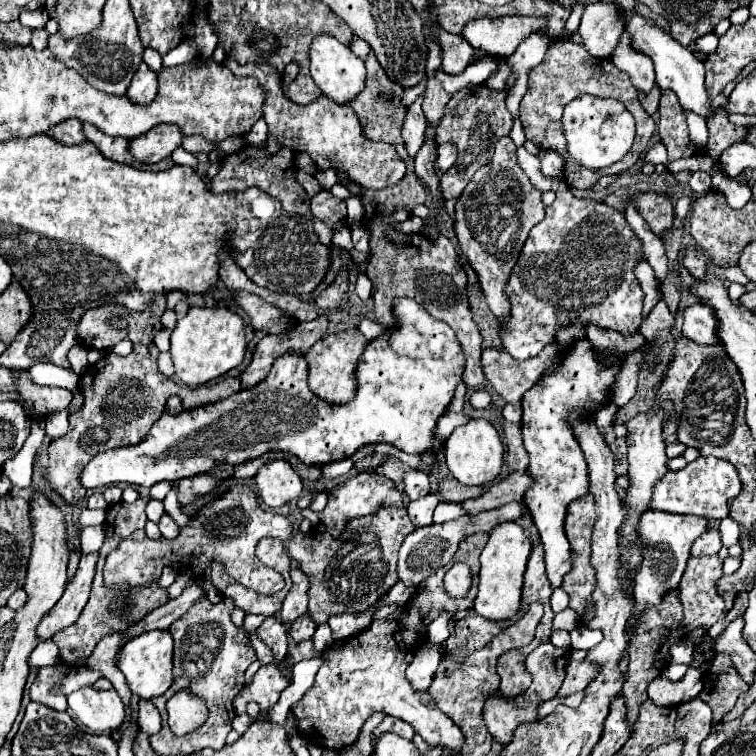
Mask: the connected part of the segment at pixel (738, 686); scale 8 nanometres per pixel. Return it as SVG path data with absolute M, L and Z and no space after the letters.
M717 654L713 658L711 670L705 674L705 686L699 698L711 706L713 722L719 722L723 714L735 706L737 698L747 692L747 688L749 686L731 664L731 658L727 658L727 654Z

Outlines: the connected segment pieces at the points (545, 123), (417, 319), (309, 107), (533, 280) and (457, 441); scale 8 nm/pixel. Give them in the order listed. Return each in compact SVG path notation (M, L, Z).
M565 38L565 40L557 40L555 44L551 44L545 60L529 72L527 92L521 100L521 122L523 122L523 130L525 130L527 140L531 140L533 144L537 144L539 148L545 148L545 150L561 150L561 112L567 102L571 102L573 98L577 98L581 94L607 96L607 98L615 98L615 100L623 102L625 108L633 114L633 118L637 122L637 134L635 134L635 142L633 142L633 148L629 150L629 154L625 154L625 158L621 158L619 162L615 162L607 170L593 170L591 172L585 168L567 168L569 186L579 188L579 190L591 188L605 174L619 174L619 172L629 170L645 152L647 142L655 130L655 122L639 104L637 90L633 88L629 76L625 72L617 70L617 66L613 66L611 58L593 60L581 44Z
M397 298L397 302L393 302L393 318L397 320L391 328L385 330L385 334L377 336L375 340L371 340L365 348L365 352L361 354L359 358L359 364L357 364L357 398L351 400L347 406L329 406L327 402L323 402L321 398L317 398L309 386L307 386L307 360L303 354L283 354L279 356L275 362L273 362L273 368L269 372L269 376L259 382L257 386L253 386L251 390L241 390L229 398L225 398L223 402L215 402L215 404L209 404L209 406L203 406L203 408L193 408L193 410L183 410L181 414L177 416L171 416L171 414L163 414L151 428L149 436L145 442L139 442L135 446L125 446L125 448L113 448L113 450L107 450L107 452L101 452L97 454L83 470L81 474L81 484L85 488L99 488L99 486L107 486L107 484L119 484L119 482L127 482L127 484L137 484L137 486L147 486L151 488L155 482L161 482L161 480L179 480L179 478L187 478L187 476L197 476L197 474L203 474L207 472L209 468L213 468L215 464L221 464L221 462L229 462L229 464L241 464L249 458L255 458L267 450L273 450L277 446L277 450L283 450L283 452L291 452L295 454L303 464L307 466L323 466L323 464L329 464L329 462L335 462L335 460L343 460L343 458L349 458L355 454L355 450L359 450L361 446L365 444L377 444L377 442L387 442L387 444L393 444L397 446L399 450L405 450L409 454L421 454L421 452L427 452L427 450L435 450L435 452L441 452L443 446L433 438L433 432L435 432L435 422L437 418L445 412L445 408L449 406L449 400L453 396L453 390L455 386L463 380L463 368L465 368L465 354L461 354L461 344L457 344L457 338L453 334L453 330L445 324L445 322L439 322L435 318L431 318L427 314L427 310L423 306L419 306L415 300L409 300L409 298Z
M225 58L223 64L237 76L253 76L265 90L265 106L263 106L263 118L269 126L269 132L277 138L279 146L291 148L293 152L307 152L319 170L327 168L341 168L347 170L351 180L359 182L365 188L381 190L387 186L397 184L405 174L405 162L397 156L393 146L385 142L371 142L363 138L363 128L359 124L359 118L349 106L337 106L331 98L325 98L323 94L315 98L313 102L299 106L289 102L285 98L279 76L273 66L267 64L247 64L241 66L239 62Z
M517 148L517 156L531 184L555 190L557 198L547 208L547 218L529 232L529 238L521 250L521 258L517 260L517 266L513 268L513 274L509 276L509 282L505 286L505 294L511 302L511 314L505 322L501 322L499 328L503 348L517 360L533 358L543 350L543 346L555 340L557 328L575 322L595 322L603 328L619 330L625 336L638 332L637 317L641 317L643 290L633 276L633 266L637 260L643 258L643 252L641 242L635 238L625 216L605 202L593 198L575 198L563 182L555 178L545 178L539 172L539 158L529 154L525 148Z
M471 418L467 424L453 430L453 434L445 442L445 460L449 472L457 482L465 486L481 486L493 480L503 466L503 444L491 422L483 418Z

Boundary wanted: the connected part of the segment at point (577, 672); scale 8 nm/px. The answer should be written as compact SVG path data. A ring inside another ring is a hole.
M569 662L565 682L559 688L557 696L565 698L565 696L581 692L595 678L595 674L597 674L597 666L593 666L591 662Z

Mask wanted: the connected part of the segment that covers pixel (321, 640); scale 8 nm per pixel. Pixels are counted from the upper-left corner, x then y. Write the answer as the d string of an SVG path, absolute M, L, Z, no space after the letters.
M319 624L313 634L313 652L323 652L331 642L331 628L327 624Z

